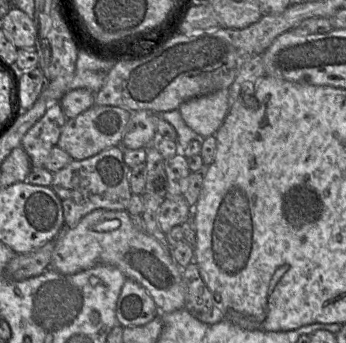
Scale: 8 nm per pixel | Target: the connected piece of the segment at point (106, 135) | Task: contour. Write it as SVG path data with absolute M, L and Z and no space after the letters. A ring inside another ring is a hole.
M96 106L82 112L75 118L67 119L57 146L66 151L74 160L83 160L114 146L120 146L131 112L117 106Z

